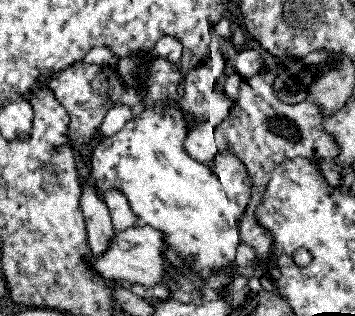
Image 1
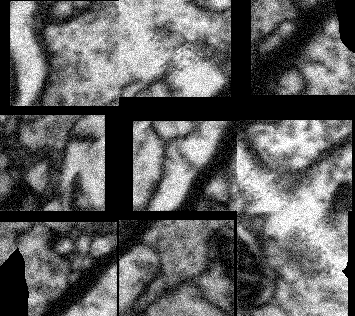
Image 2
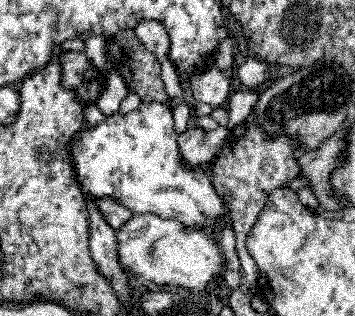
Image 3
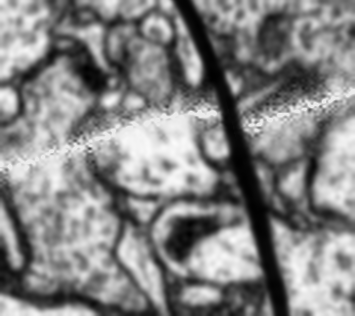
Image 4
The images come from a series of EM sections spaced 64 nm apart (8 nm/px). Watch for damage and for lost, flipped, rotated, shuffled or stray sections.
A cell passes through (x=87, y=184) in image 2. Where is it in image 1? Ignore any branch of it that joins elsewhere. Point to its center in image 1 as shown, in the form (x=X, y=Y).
(x=135, y=256)

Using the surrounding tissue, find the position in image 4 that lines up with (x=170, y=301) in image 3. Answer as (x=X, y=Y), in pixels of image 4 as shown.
(x=196, y=292)

